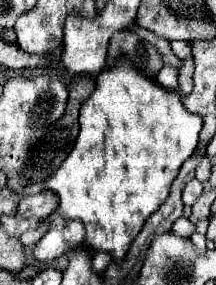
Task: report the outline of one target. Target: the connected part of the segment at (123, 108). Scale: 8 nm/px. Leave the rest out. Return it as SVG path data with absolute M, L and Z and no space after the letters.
M120 59L114 67L104 69L96 77L96 89L80 107L80 133L76 145L64 159L56 175L48 179L48 188L42 186L44 183L29 183L16 197L21 200L44 189L56 191L56 195L60 197L60 209L56 213L66 219L80 219L86 227L84 241L94 251L112 253L116 261L122 261L146 219L166 201L168 189L176 179L178 169L198 145L200 131L200 115L186 111L182 95L178 91L160 87L154 79L146 77L142 71L132 67L128 59Z

